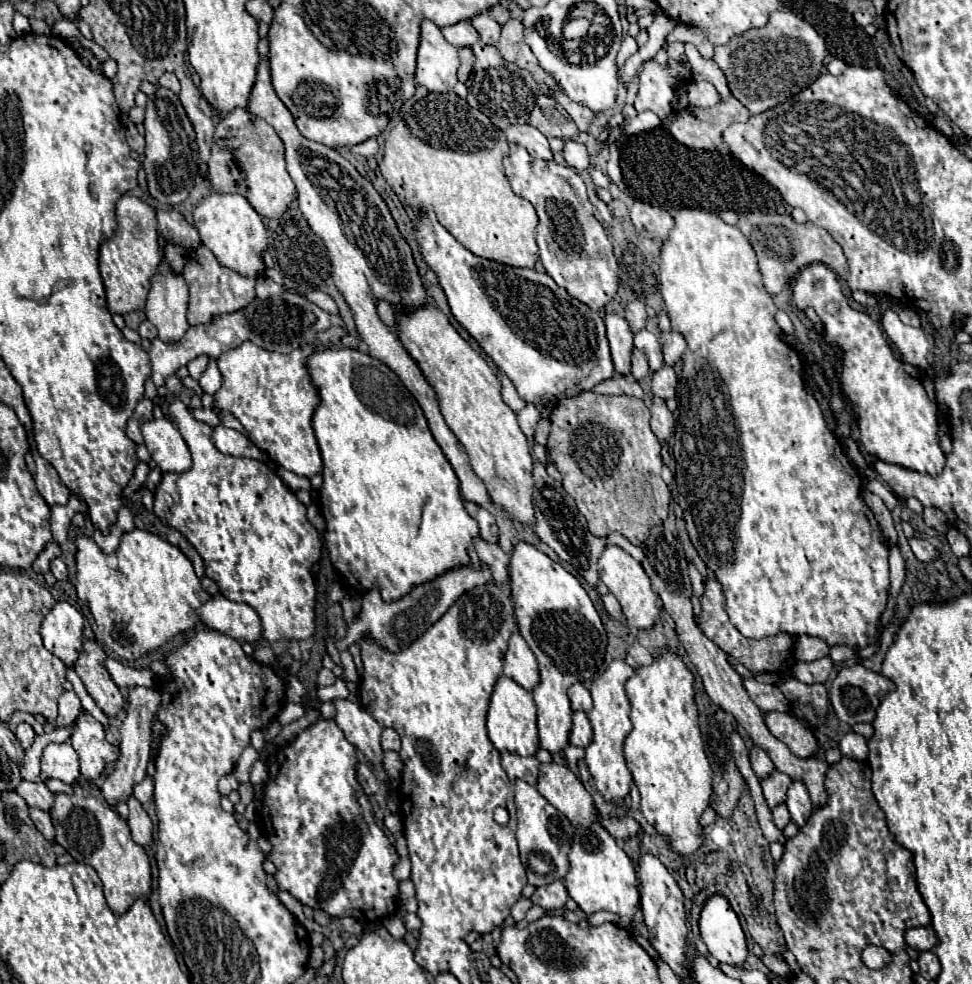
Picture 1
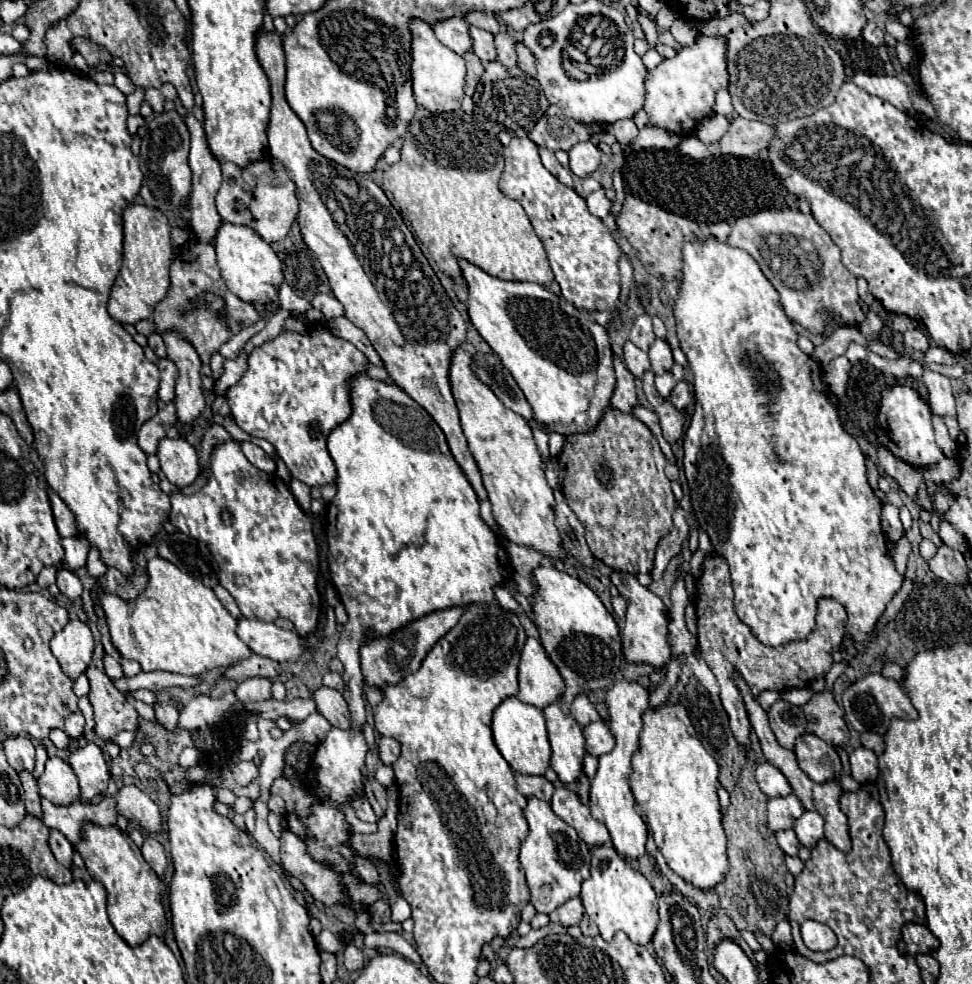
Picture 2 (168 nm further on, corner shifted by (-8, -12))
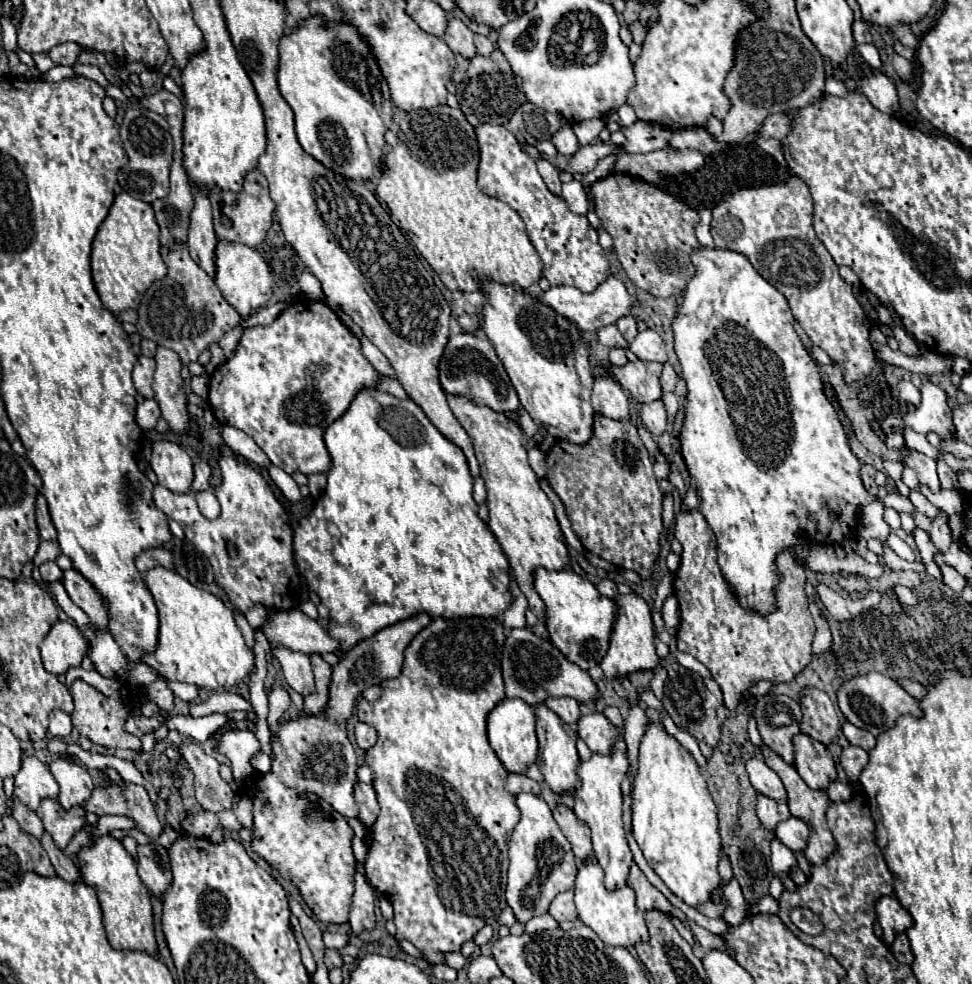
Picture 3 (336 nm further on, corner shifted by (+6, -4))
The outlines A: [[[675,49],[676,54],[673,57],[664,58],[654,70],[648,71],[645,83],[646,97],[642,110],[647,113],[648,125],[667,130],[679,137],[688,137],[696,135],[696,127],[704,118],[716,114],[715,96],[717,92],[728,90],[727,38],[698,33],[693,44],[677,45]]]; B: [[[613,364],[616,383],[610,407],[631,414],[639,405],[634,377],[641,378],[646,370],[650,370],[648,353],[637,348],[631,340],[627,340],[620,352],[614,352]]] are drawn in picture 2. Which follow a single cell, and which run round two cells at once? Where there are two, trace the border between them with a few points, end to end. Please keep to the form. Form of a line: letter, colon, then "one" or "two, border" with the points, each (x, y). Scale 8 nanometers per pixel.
A: one
B: two, border (620, 351), (622, 361), (633, 377)

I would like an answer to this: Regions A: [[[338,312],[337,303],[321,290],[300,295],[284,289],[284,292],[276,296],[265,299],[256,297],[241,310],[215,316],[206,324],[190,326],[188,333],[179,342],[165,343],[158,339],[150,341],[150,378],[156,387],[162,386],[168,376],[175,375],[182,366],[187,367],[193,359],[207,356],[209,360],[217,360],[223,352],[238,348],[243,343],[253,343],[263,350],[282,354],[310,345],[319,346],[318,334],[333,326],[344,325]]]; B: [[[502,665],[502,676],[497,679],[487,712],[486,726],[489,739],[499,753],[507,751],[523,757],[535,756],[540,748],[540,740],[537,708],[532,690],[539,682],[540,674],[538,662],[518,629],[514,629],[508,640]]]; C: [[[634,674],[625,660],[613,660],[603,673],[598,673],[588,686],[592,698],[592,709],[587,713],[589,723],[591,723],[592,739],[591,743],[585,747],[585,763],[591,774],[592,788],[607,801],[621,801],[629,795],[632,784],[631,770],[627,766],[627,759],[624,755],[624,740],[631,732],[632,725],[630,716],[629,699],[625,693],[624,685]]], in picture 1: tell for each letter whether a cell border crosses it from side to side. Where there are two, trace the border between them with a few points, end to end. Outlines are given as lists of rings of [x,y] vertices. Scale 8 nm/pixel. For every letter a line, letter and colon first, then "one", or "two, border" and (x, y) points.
A: two, border (306, 295), (308, 299), (324, 311), (337, 315)
B: two, border (502, 675), (512, 677), (520, 685), (531, 691)
C: one

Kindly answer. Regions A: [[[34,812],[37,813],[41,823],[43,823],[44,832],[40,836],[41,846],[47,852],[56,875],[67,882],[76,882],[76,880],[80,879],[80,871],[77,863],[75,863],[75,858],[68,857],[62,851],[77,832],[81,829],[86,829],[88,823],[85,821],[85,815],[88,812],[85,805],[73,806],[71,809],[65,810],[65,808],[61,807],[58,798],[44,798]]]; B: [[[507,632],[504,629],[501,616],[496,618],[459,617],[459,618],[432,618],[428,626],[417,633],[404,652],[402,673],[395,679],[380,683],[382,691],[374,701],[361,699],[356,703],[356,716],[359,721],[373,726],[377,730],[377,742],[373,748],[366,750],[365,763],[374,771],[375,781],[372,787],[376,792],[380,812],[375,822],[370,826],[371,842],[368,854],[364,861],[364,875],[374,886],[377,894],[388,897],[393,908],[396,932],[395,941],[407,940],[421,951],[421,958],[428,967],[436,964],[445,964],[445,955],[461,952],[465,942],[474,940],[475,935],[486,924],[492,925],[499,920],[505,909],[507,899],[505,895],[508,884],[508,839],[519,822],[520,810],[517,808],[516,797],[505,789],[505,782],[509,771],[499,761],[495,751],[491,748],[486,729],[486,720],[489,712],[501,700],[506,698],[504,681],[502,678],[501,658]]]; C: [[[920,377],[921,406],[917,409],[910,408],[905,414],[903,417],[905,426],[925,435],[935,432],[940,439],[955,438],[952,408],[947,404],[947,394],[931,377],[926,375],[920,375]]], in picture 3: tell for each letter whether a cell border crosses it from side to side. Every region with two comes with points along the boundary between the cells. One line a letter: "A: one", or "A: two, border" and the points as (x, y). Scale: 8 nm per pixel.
A: two, border (44, 831), (50, 835), (61, 851)
B: one
C: one

